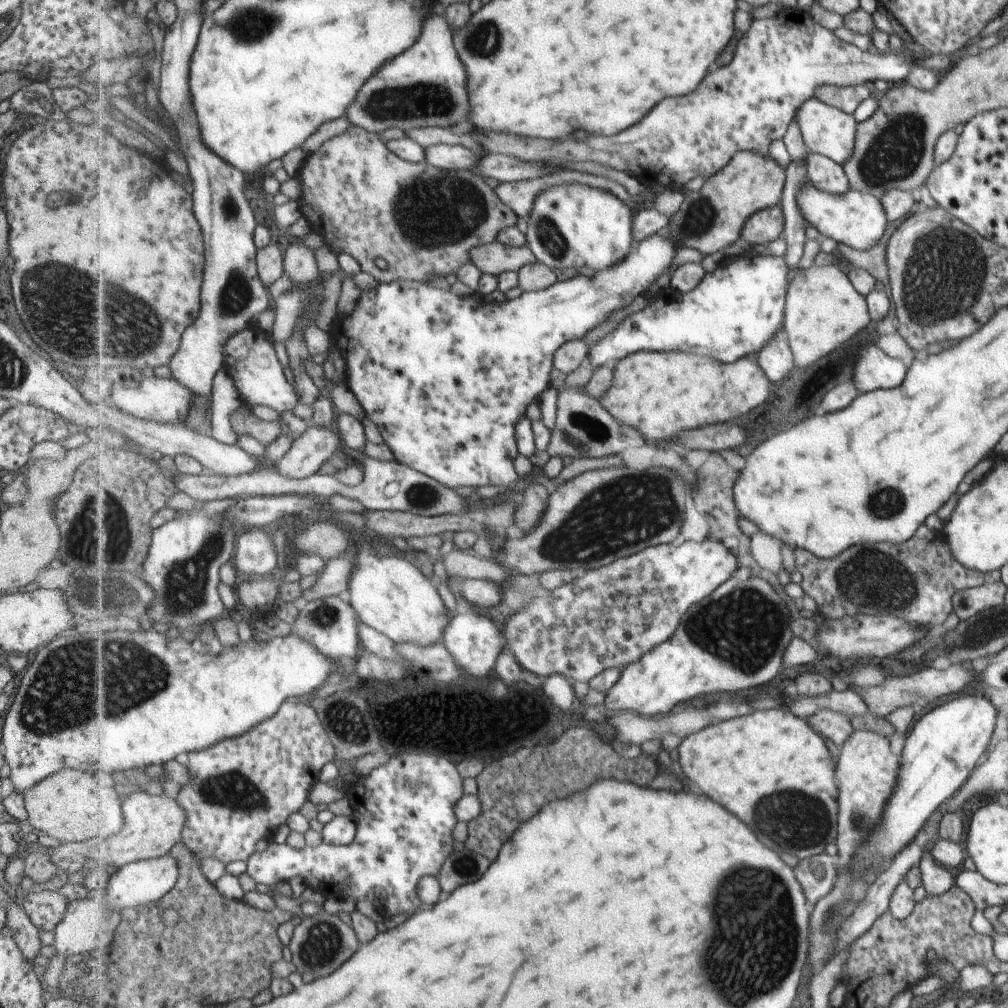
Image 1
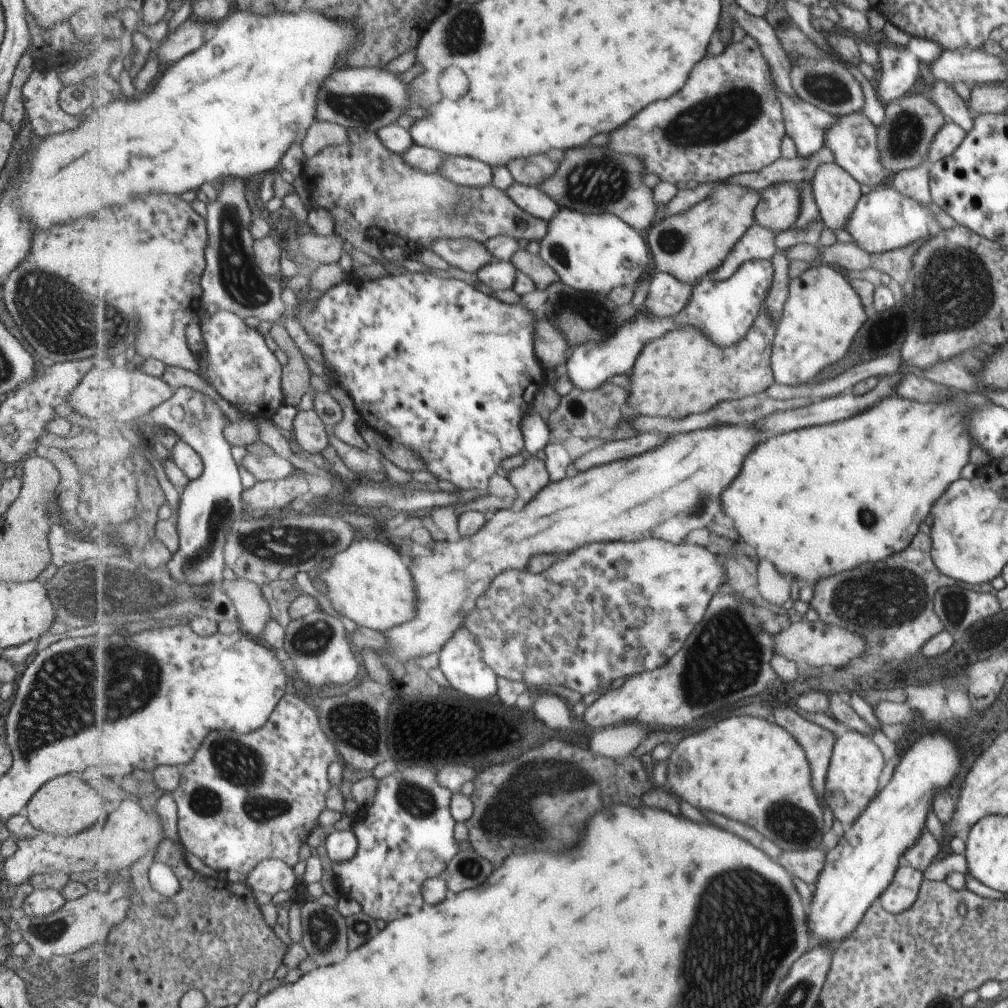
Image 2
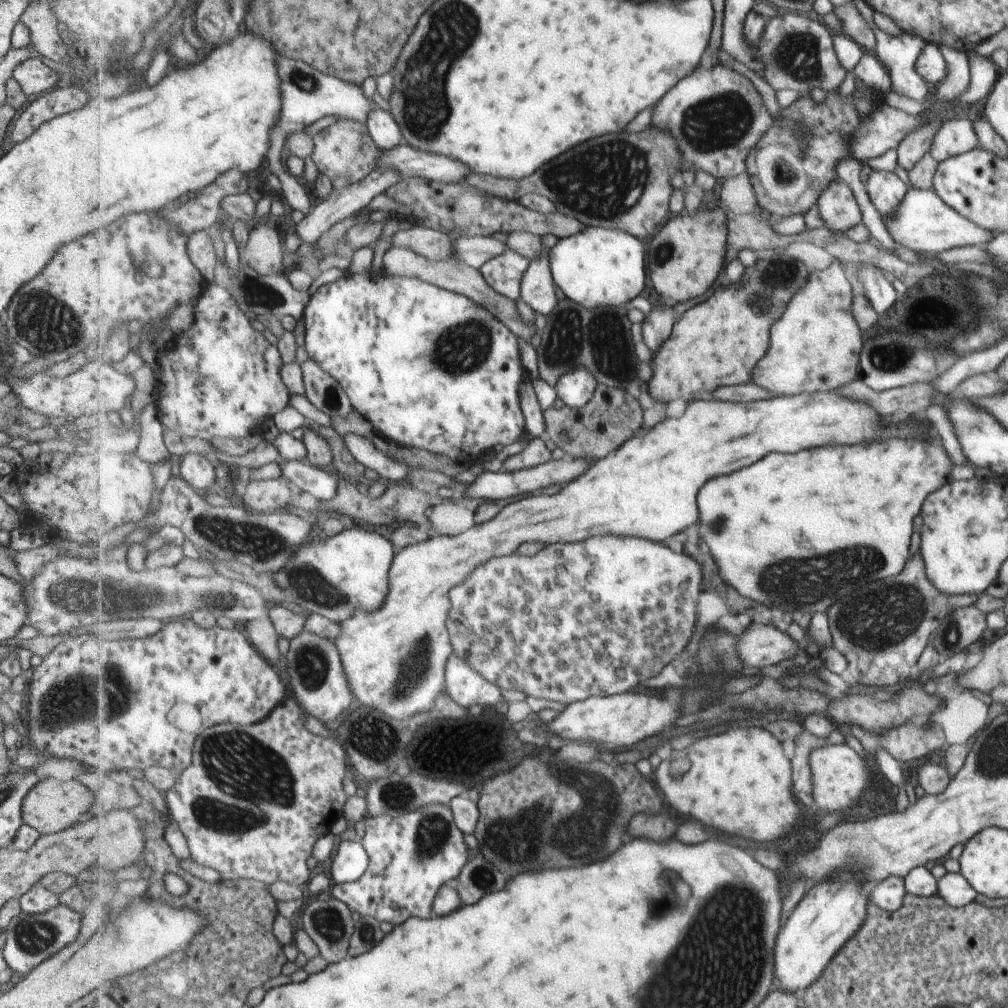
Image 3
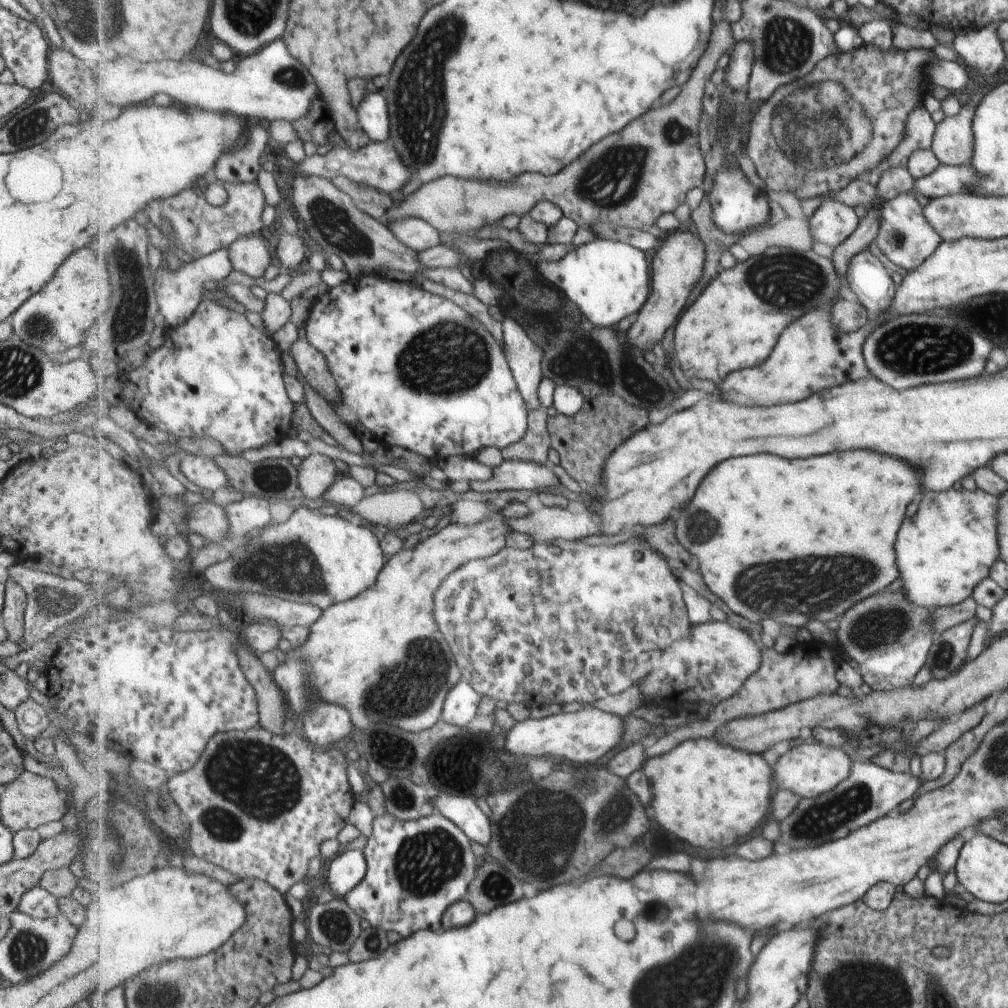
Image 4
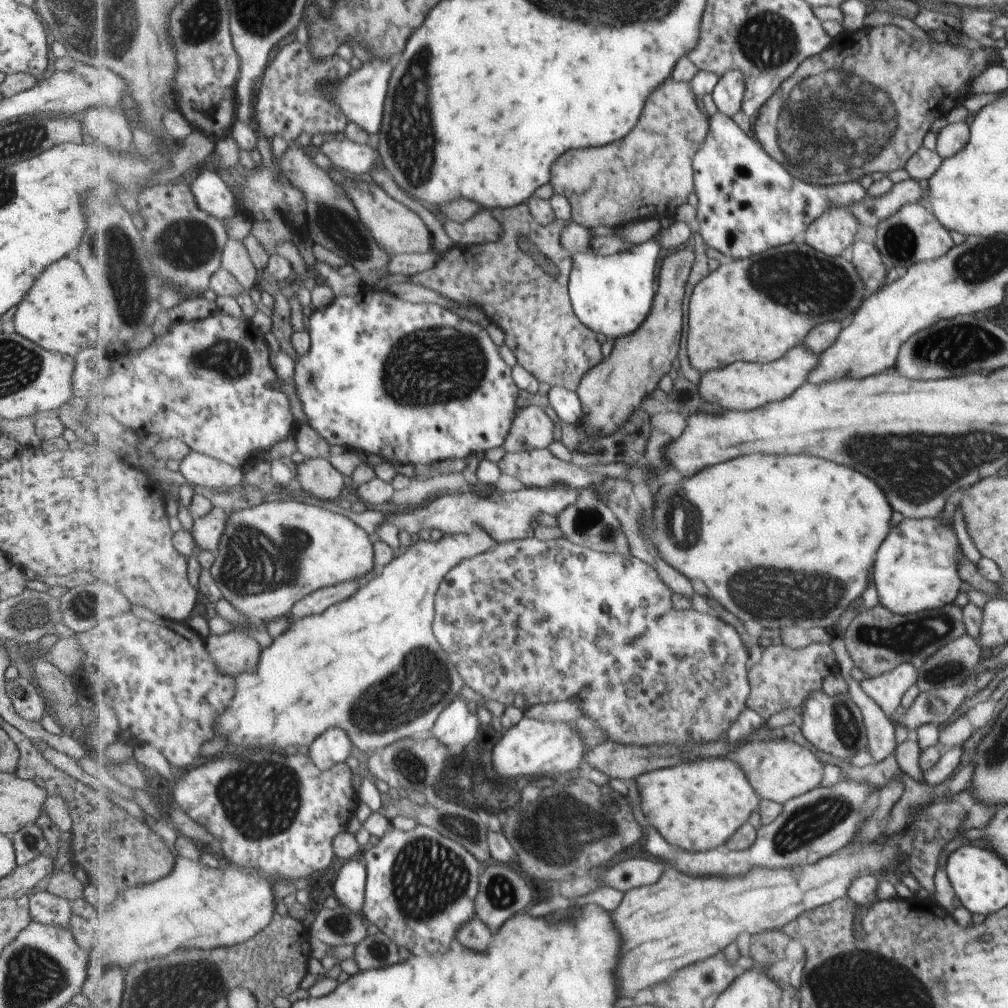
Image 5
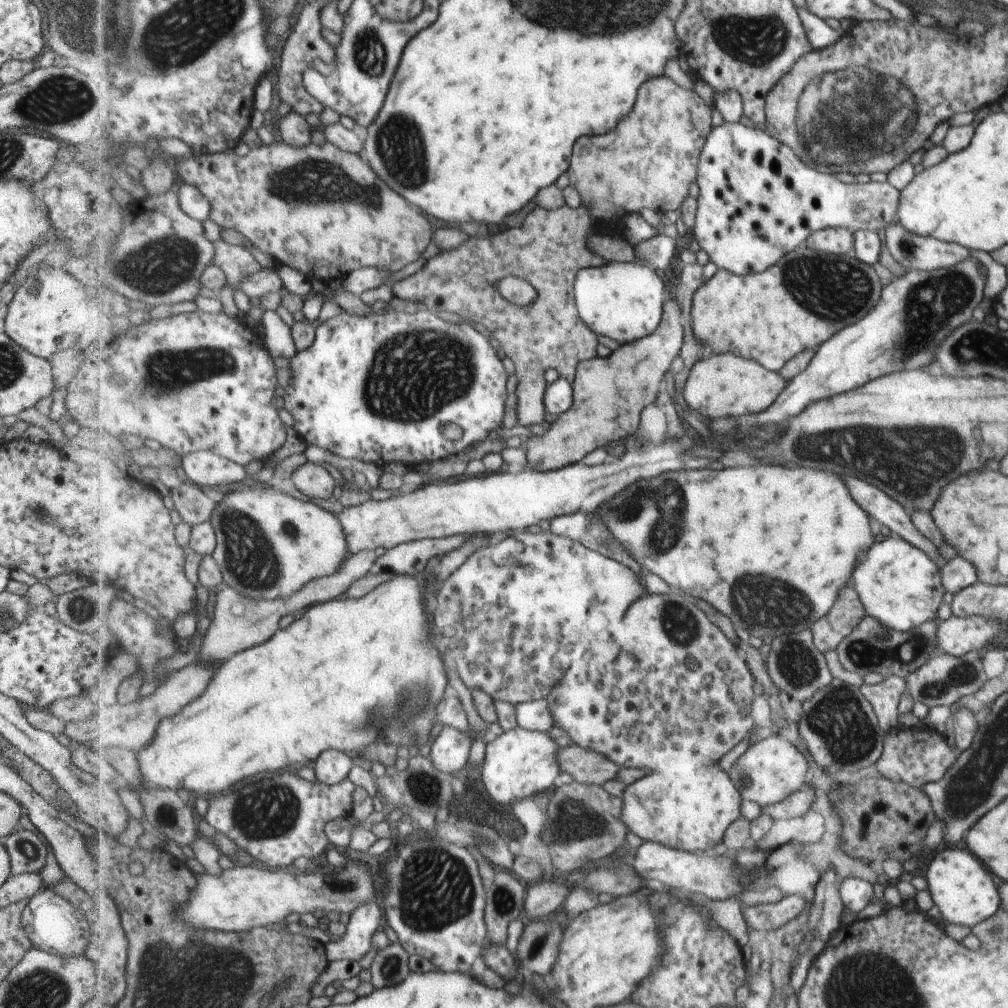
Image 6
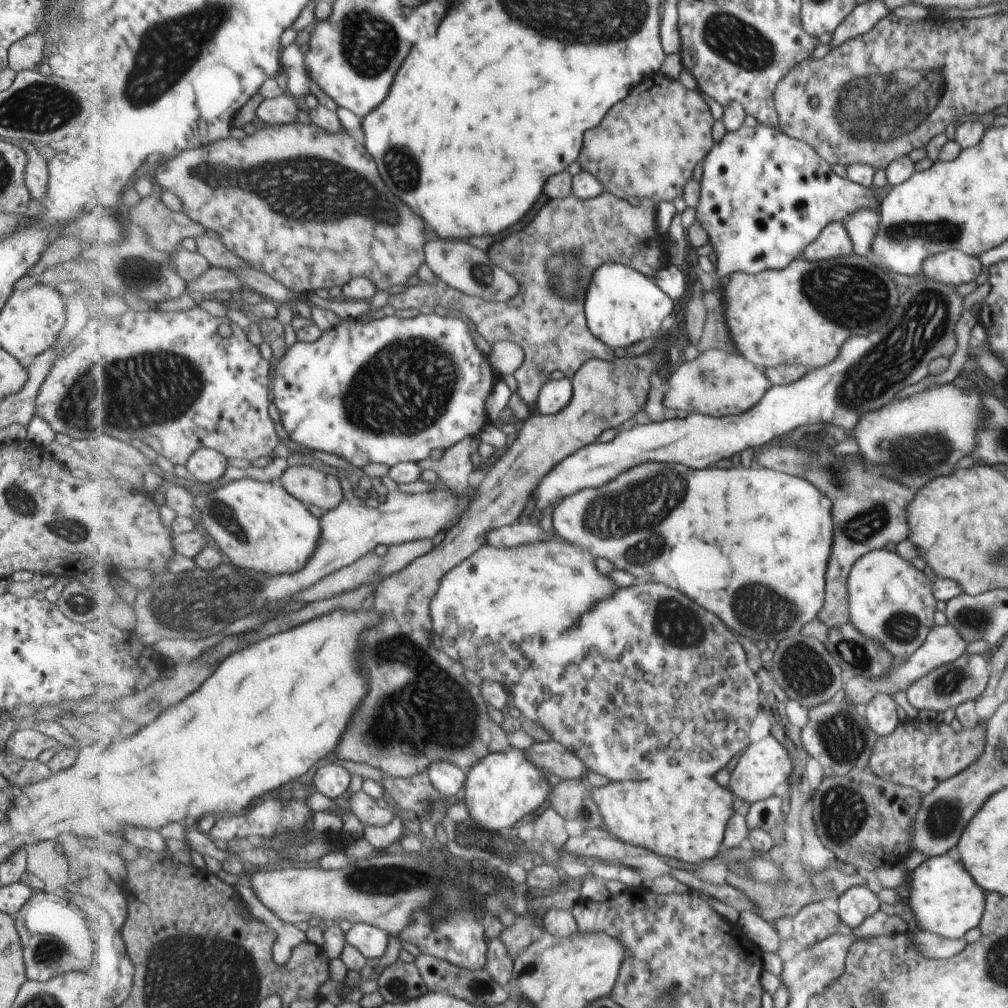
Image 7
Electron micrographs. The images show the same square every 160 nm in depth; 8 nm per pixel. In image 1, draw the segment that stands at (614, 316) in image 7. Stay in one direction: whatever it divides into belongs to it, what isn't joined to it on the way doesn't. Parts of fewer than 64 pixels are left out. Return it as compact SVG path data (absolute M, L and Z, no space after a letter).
M559 183L547 187L527 218L528 245L539 262L551 268L591 268L595 273L612 267L635 246L634 212L614 192L585 183Z

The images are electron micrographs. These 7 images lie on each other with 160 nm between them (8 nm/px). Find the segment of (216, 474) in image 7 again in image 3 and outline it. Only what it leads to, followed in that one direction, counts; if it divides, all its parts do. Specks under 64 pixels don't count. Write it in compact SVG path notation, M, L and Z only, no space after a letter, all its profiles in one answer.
M187 453L180 462L181 476L198 492L204 493L215 484L215 463L206 455Z

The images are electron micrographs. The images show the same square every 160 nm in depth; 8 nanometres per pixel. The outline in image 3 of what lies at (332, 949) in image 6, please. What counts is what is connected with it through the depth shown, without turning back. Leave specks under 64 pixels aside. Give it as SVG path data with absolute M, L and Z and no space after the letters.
M361 839L340 841L331 869L331 883L350 883L357 880L370 863L369 853Z

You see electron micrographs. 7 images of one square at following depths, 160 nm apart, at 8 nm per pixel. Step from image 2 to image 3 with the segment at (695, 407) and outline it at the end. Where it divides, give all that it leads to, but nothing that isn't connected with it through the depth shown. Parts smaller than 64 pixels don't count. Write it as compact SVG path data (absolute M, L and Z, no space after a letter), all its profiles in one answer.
M785 251L774 252L770 258L760 258L755 265L746 268L742 283L729 285L724 290L713 293L712 296L697 304L683 314L675 324L672 335L667 342L658 348L652 358L652 376L647 382L650 396L659 402L675 402L685 400L693 402L701 392L720 391L726 386L748 383L752 380L754 368L759 359L769 350L769 330L779 318L791 295L806 283L808 277L806 265L795 260Z

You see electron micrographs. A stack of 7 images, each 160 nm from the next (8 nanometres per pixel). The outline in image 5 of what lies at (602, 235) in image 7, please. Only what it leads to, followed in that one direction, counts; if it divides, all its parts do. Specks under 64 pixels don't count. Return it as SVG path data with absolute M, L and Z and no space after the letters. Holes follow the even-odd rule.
M523 203L523 206L517 208L507 207L503 208L503 212L499 212L499 216L503 216L503 220L507 220L507 236L503 236L503 240L498 240L493 243L485 243L484 245L461 245L451 250L447 250L445 255L439 258L438 263L431 269L422 272L420 275L414 275L409 281L414 284L421 284L423 287L432 289L444 297L452 300L463 302L463 308L473 307L478 308L490 321L494 321L505 334L505 344L509 346L517 358L517 362L522 364L529 372L532 372L540 382L545 386L567 387L568 389L577 391L583 378L583 375L597 366L604 358L601 354L601 343L595 336L595 331L591 330L583 321L577 316L575 312L575 305L572 303L570 297L569 280L571 280L572 262L574 261L575 253L568 253L563 251L560 244L560 234L562 230L572 221L563 221L562 219L553 219L554 223L548 227L543 227L536 222L535 216L532 215L531 207L528 203ZM529 405L519 410L519 416L504 446L509 453L520 453L547 449L553 442L555 442L555 422L549 419L543 407Z

